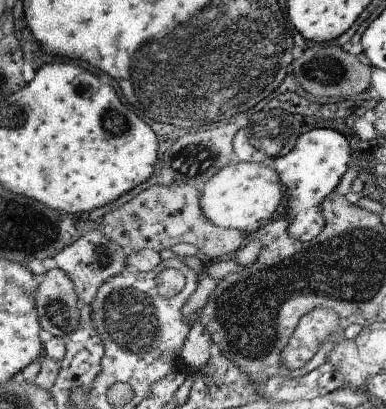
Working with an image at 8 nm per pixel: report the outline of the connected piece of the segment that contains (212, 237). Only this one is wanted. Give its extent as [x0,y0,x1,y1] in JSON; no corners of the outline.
[98,182,248,262]

